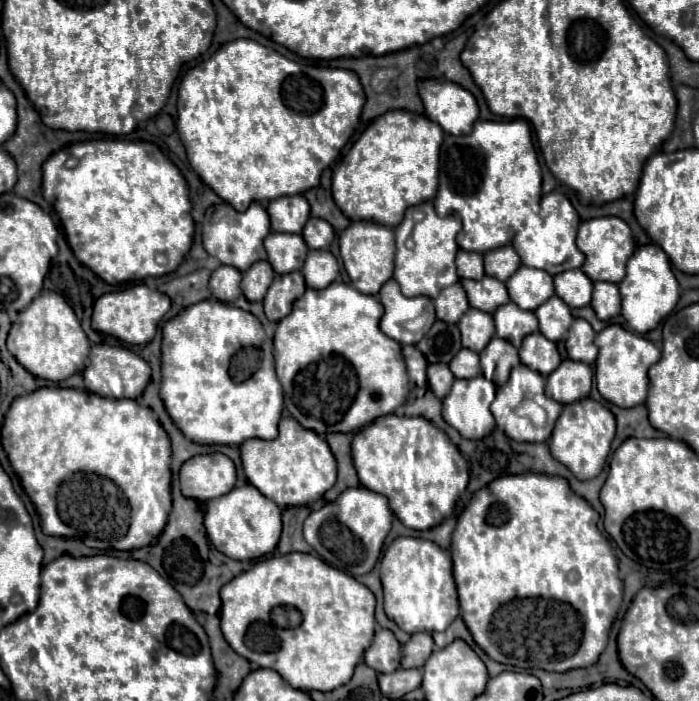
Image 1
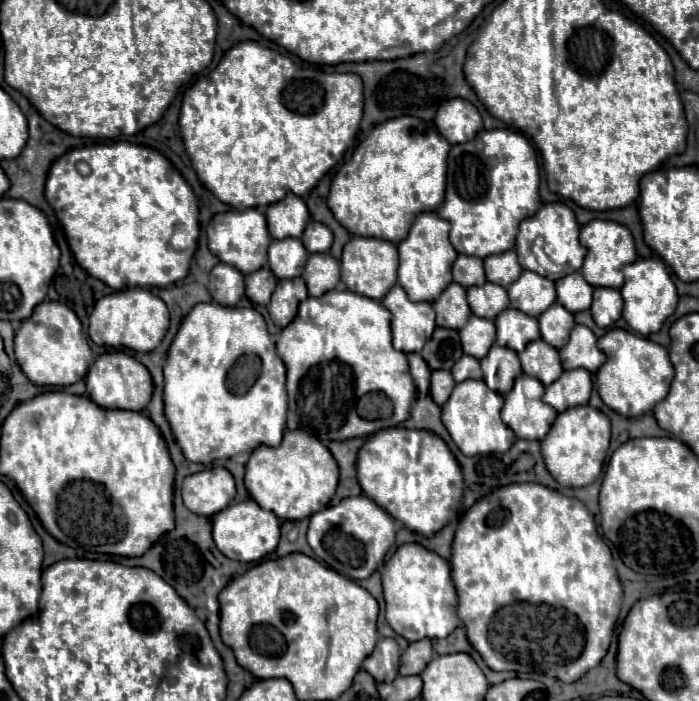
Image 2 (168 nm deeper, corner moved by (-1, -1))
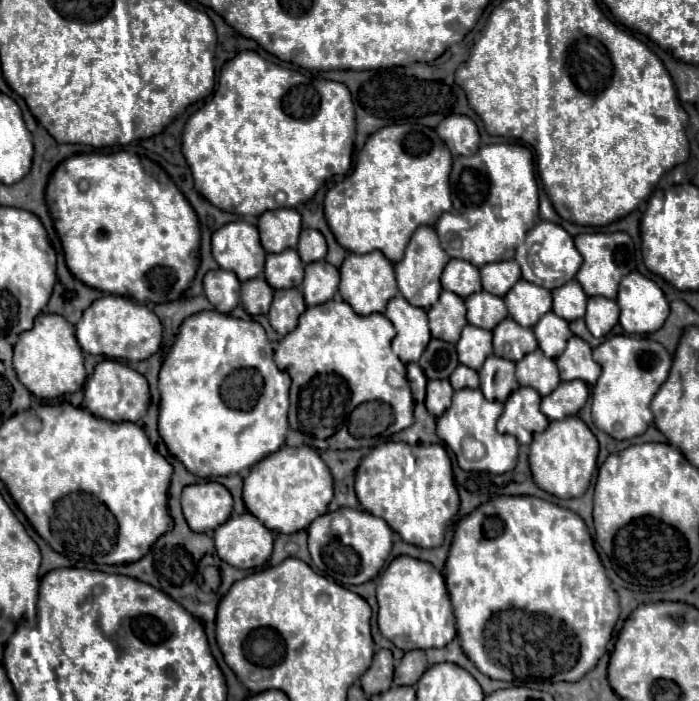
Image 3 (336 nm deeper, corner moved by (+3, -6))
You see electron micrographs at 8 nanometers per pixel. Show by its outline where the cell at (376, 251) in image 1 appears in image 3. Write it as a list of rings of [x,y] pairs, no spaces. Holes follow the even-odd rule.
[[[374,250],[368,254],[348,254],[344,264],[340,266],[340,288],[338,290],[340,290],[342,300],[350,304],[358,316],[370,316],[374,312],[382,314],[386,310],[386,304],[398,294],[394,266],[380,250]]]

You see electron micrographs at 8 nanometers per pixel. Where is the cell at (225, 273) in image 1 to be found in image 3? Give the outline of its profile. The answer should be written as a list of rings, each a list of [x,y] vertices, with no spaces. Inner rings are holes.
[[[210,270],[204,276],[204,294],[218,312],[232,312],[240,302],[240,280],[234,272]]]

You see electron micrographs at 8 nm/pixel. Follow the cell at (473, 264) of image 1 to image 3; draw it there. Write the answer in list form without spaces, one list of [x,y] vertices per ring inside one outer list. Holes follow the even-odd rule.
[[[452,258],[446,264],[440,282],[442,282],[444,290],[450,290],[450,292],[454,292],[462,298],[482,290],[478,268],[472,266],[470,262],[466,262],[466,260],[456,260],[456,258]]]

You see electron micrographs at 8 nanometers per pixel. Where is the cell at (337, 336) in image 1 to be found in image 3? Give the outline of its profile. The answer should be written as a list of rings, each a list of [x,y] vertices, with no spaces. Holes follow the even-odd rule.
[[[330,300],[322,306],[308,308],[300,316],[296,330],[278,342],[276,352],[274,352],[274,362],[280,370],[288,372],[292,378],[290,416],[288,416],[290,426],[306,436],[304,442],[308,446],[314,446],[318,450],[360,448],[362,444],[356,438],[376,438],[376,436],[388,438],[412,424],[414,400],[412,400],[410,388],[392,388],[386,382],[386,374],[390,368],[406,374],[406,366],[398,360],[398,356],[394,356],[394,352],[390,348],[394,336],[396,336],[394,326],[390,324],[390,320],[386,320],[384,314],[358,316],[346,302]]]

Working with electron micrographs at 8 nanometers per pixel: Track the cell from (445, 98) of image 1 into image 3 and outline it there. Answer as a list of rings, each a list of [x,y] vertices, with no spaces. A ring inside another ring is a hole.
[[[452,114],[446,120],[442,120],[442,124],[438,124],[436,132],[438,136],[442,136],[452,156],[472,156],[474,152],[478,152],[480,134],[474,120],[470,120],[468,116]]]

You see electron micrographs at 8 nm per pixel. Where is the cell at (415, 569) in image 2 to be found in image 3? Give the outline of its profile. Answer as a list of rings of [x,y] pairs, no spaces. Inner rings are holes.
[[[410,556],[394,558],[378,578],[376,598],[380,606],[380,632],[404,652],[416,648],[444,648],[456,636],[456,618],[452,614],[444,576],[428,562]]]

